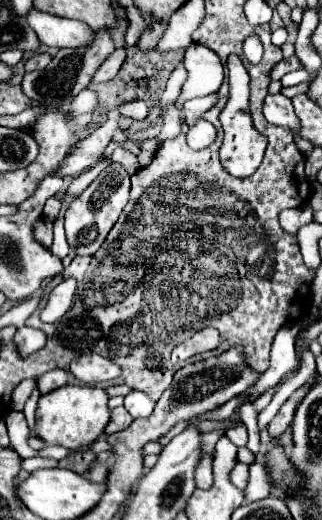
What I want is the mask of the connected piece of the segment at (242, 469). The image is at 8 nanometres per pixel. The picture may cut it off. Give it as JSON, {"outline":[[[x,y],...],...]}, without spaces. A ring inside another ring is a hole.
{"outline":[[[236,464],[230,470],[230,478],[232,478],[232,482],[234,482],[236,488],[240,488],[242,482],[246,482],[246,476],[248,476],[248,466],[244,466],[244,464]]]}

